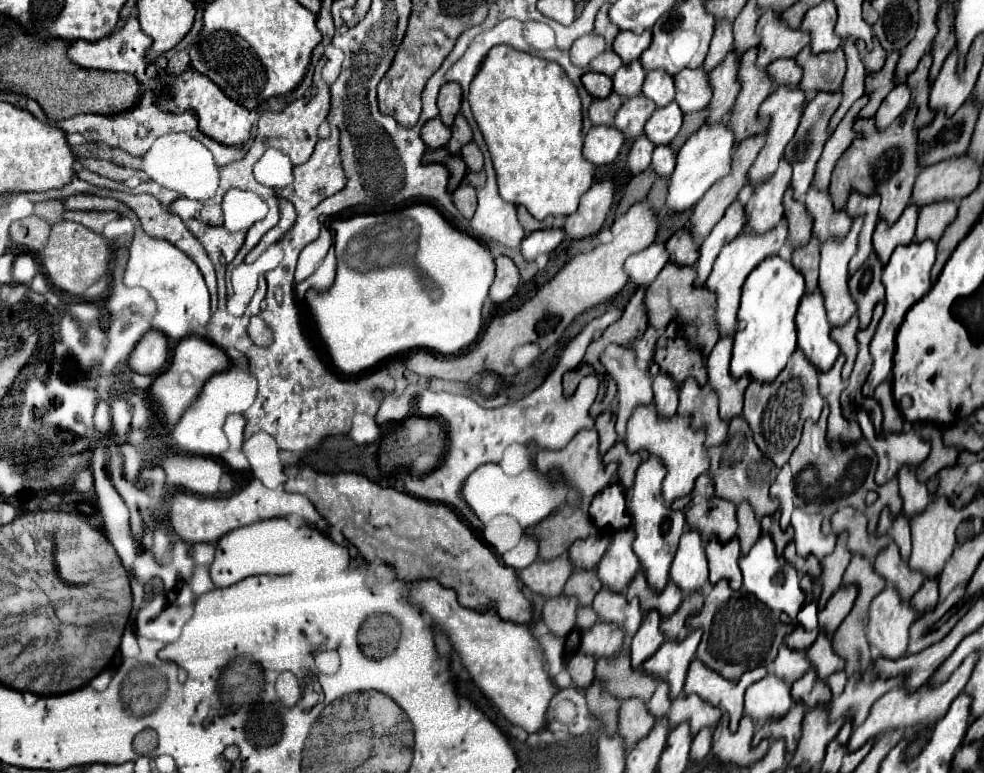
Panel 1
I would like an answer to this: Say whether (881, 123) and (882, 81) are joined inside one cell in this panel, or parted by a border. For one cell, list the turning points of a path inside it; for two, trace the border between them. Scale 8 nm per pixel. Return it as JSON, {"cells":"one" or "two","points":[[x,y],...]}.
{"cells":"two","points":[[874,118],[876,111],[880,108],[880,105],[882,104],[882,101],[888,96],[888,93],[890,93],[890,91],[894,89],[895,84]]}

